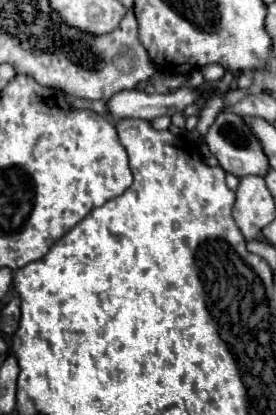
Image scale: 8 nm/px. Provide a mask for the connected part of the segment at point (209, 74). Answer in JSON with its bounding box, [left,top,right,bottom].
[202,64,224,82]

